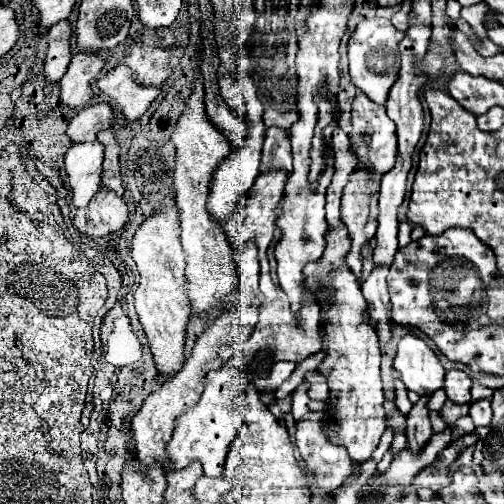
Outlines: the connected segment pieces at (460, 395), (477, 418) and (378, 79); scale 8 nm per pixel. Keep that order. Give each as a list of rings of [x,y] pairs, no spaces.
[[[449,370],[445,376],[445,394],[455,404],[471,402],[471,378],[461,370]]]
[[[485,398],[485,400],[475,400],[471,402],[469,406],[469,416],[473,418],[475,426],[489,426],[491,424],[491,418],[493,418],[493,412],[491,412],[491,402]]]
[[[371,18],[371,20],[363,20],[349,38],[349,76],[351,76],[351,82],[357,88],[361,88],[369,100],[373,100],[377,104],[385,104],[385,96],[389,94],[393,80],[397,80],[397,72],[401,68],[401,54],[399,54],[401,36],[403,36],[403,32],[395,30],[391,20]]]

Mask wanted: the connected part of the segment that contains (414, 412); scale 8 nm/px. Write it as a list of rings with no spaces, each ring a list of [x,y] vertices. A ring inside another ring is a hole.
[[[423,396],[413,408],[411,408],[411,414],[407,416],[407,444],[411,448],[411,452],[419,452],[425,442],[431,438],[433,430],[431,430],[431,424],[429,424],[429,410],[427,410],[427,396]]]

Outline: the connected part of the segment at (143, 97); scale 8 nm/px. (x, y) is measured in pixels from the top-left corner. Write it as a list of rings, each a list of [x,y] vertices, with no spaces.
[[[119,64],[103,78],[99,78],[97,88],[125,114],[127,120],[137,120],[143,116],[153,100],[161,94],[157,86],[143,86],[135,82],[133,72],[125,64]]]

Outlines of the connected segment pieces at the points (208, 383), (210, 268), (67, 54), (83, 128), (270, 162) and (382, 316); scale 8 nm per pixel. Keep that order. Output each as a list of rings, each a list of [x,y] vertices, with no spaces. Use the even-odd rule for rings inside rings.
[[[229,360],[219,370],[213,370],[205,376],[205,390],[201,394],[199,404],[187,408],[177,418],[173,438],[167,444],[167,452],[175,462],[175,470],[185,468],[193,460],[199,460],[205,470],[205,476],[221,476],[227,446],[233,442],[233,402],[235,396],[239,396],[241,374],[243,374],[243,366],[235,364],[235,360]]]
[[[199,78],[193,86],[193,94],[187,102],[187,110],[177,122],[177,128],[171,136],[171,142],[177,150],[177,166],[175,166],[175,192],[177,192],[177,208],[181,214],[181,244],[187,260],[187,296],[191,306],[191,316],[211,310],[219,302],[227,302],[229,292],[239,286],[239,268],[231,256],[229,242],[219,226],[219,222],[207,210],[209,184],[213,180],[213,172],[227,158],[229,144],[213,124],[209,124],[205,116],[203,102],[203,78]]]
[[[63,20],[49,30],[49,50],[45,60],[45,76],[59,82],[71,62],[71,24]]]
[[[107,102],[91,104],[71,118],[67,134],[73,142],[93,142],[97,138],[97,132],[111,128],[113,122],[113,108]]]
[[[267,128],[265,130],[265,142],[263,142],[263,158],[259,172],[269,170],[285,170],[287,174],[293,172],[291,164],[291,144],[287,134],[281,128]]]
[[[375,268],[367,282],[363,282],[363,296],[373,306],[373,318],[377,320],[379,340],[385,346],[391,338],[389,332],[389,292],[387,292],[387,272],[389,268]]]

